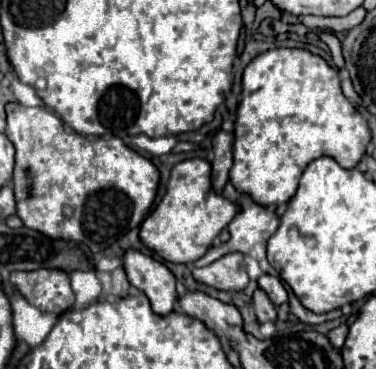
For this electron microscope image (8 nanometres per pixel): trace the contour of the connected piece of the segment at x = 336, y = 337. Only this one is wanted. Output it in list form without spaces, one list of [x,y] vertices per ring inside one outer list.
[[[340,324],[340,326],[334,328],[332,332],[328,332],[328,338],[330,338],[330,342],[332,342],[336,348],[340,348],[340,346],[344,344],[346,334],[348,334],[348,324]]]

